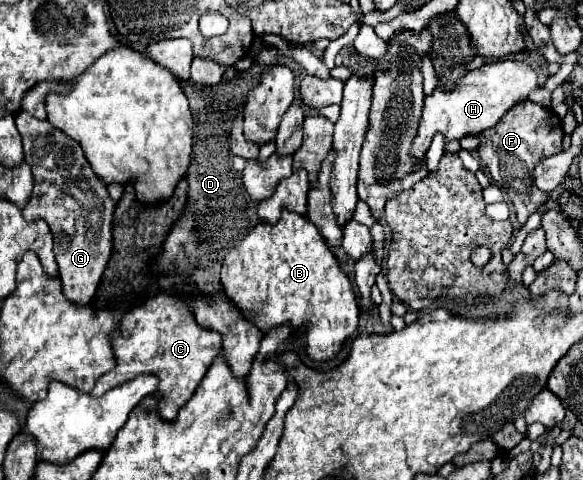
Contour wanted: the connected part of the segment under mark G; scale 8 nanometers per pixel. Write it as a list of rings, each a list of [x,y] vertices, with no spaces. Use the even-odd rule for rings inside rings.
[[[30,113],[16,115],[16,127],[24,143],[24,159],[32,167],[34,191],[24,207],[26,219],[44,219],[54,237],[54,255],[60,279],[70,301],[88,303],[98,289],[102,273],[112,255],[114,239],[114,207],[106,183],[94,175],[78,141],[70,139],[48,121],[40,121]]]

